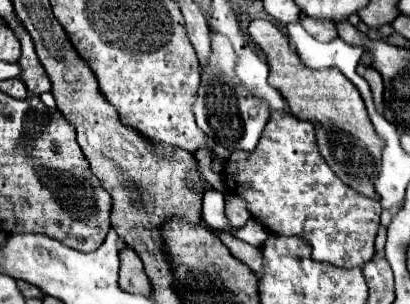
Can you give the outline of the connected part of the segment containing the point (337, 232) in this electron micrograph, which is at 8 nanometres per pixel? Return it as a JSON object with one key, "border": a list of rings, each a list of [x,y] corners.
{"border":[[[271,112],[271,118],[261,134],[261,140],[253,152],[231,152],[221,172],[225,184],[245,200],[247,210],[257,218],[271,234],[303,238],[313,248],[313,260],[329,262],[339,268],[361,268],[375,254],[375,236],[379,230],[381,204],[365,198],[347,184],[343,184],[325,158],[319,156],[315,128],[311,122],[297,120],[289,112]]]}

